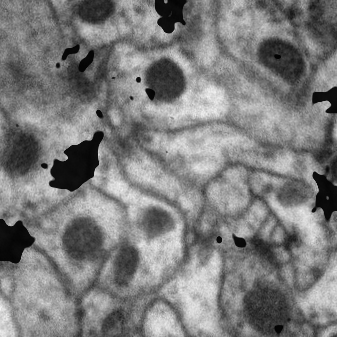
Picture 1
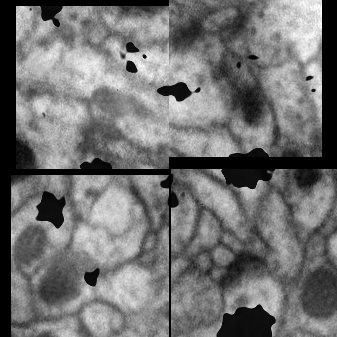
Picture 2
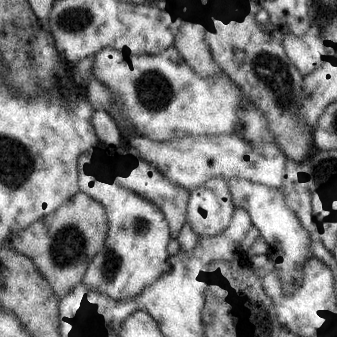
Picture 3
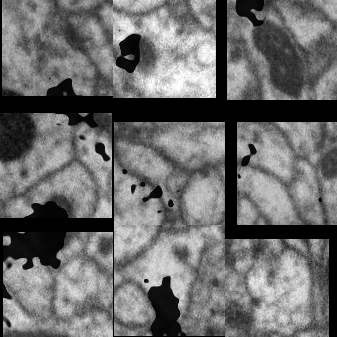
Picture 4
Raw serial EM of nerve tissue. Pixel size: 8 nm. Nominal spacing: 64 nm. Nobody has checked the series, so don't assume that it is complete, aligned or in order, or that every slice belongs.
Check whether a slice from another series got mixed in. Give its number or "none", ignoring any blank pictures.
none

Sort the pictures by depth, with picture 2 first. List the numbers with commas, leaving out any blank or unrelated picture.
2, 4, 3, 1

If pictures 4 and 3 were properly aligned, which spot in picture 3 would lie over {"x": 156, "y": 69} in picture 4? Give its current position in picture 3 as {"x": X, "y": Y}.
{"x": 169, "y": 107}

